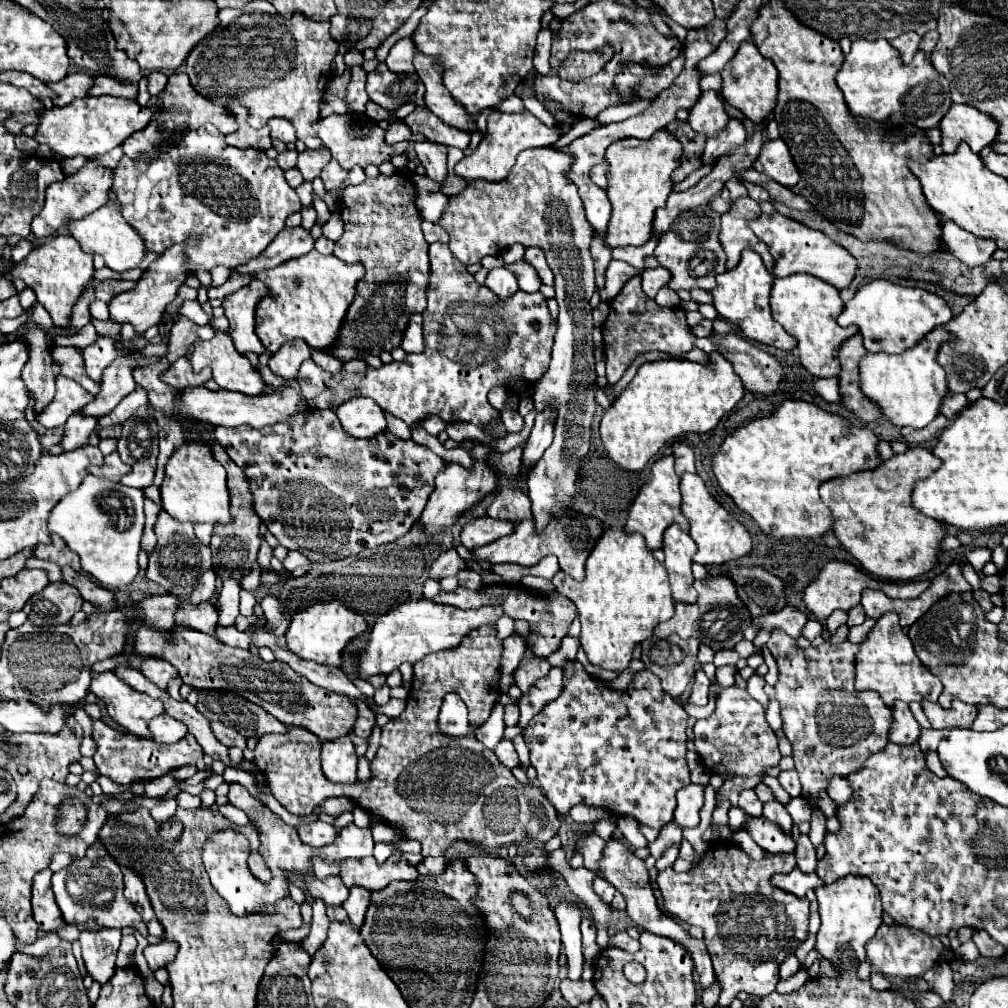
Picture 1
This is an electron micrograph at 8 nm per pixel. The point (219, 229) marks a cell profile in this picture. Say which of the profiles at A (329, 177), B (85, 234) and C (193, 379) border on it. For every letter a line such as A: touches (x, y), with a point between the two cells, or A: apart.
A: apart
B: touches (131, 226)
C: apart

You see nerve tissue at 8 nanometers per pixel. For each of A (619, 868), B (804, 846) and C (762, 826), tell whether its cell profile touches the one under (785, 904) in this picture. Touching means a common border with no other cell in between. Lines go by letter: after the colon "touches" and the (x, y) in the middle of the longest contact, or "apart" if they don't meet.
A: touches (708, 953)
B: touches (796, 858)
C: touches (780, 853)

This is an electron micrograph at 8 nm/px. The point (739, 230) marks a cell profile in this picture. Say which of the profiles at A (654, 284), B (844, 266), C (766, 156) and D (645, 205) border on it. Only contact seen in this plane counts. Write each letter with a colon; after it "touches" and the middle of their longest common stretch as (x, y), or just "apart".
A: apart
B: touches (761, 240)
C: apart
D: apart

